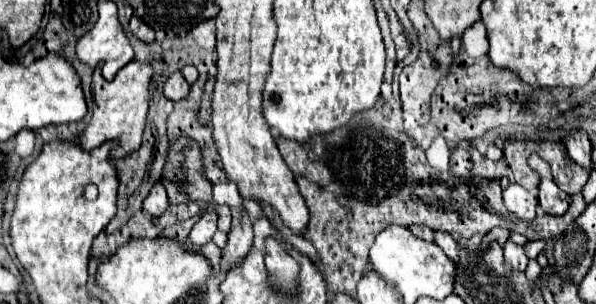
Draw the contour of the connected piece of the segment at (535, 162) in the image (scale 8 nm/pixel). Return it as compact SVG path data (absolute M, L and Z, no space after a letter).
M532 154L528 158L528 164L530 164L532 170L536 170L540 174L540 186L538 186L538 204L540 204L540 208L546 214L552 214L552 216L566 214L568 204L570 204L570 196L554 184L548 162L544 162L538 154Z

